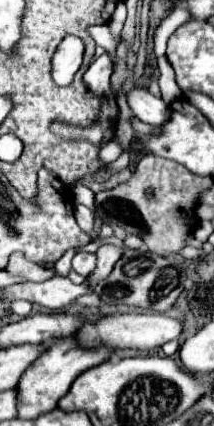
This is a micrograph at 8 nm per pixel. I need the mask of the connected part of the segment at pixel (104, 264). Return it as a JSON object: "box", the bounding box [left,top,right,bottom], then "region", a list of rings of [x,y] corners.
{"box":[86,244,122,288],"region":[[[110,244],[100,246],[98,252],[96,252],[98,264],[96,264],[94,272],[86,278],[86,284],[88,284],[90,288],[94,288],[100,280],[104,280],[104,278],[112,272],[112,268],[114,268],[114,264],[118,262],[120,254],[122,254],[122,248],[118,248],[118,246],[110,246]]]}

